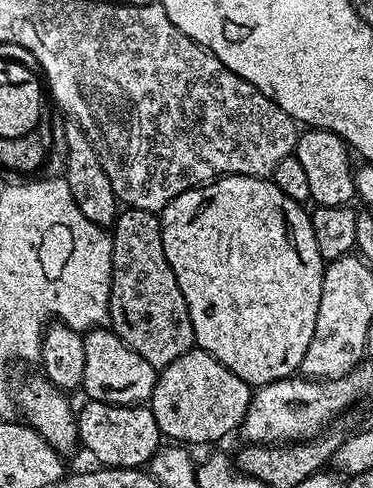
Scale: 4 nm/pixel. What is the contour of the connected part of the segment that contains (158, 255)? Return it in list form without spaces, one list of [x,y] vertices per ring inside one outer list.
[[[120,209],[110,236],[111,299],[107,309],[110,329],[137,356],[145,356],[149,364],[157,368],[173,364],[177,356],[195,346],[195,333],[185,296],[165,256],[160,215],[154,210]]]

